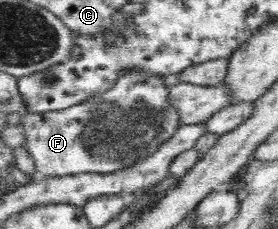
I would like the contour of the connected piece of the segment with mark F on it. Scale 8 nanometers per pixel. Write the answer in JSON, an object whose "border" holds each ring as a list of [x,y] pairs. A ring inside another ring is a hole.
{"border":[[[127,73],[127,75],[123,75],[123,77],[115,83],[115,87],[113,89],[109,89],[109,91],[107,91],[107,93],[103,93],[103,95],[92,96],[89,100],[85,100],[84,103],[81,103],[80,105],[75,105],[74,107],[59,111],[25,113],[20,124],[20,128],[24,133],[24,142],[22,146],[27,149],[29,157],[33,159],[34,164],[36,165],[36,171],[38,171],[40,178],[74,176],[79,173],[111,173],[130,166],[133,162],[136,162],[138,159],[141,159],[142,157],[149,155],[152,151],[155,151],[156,147],[162,141],[169,139],[173,135],[173,132],[181,126],[175,109],[172,108],[172,106],[169,105],[169,101],[167,101],[169,87],[164,86],[162,79],[163,77],[148,76],[146,73]]]}

